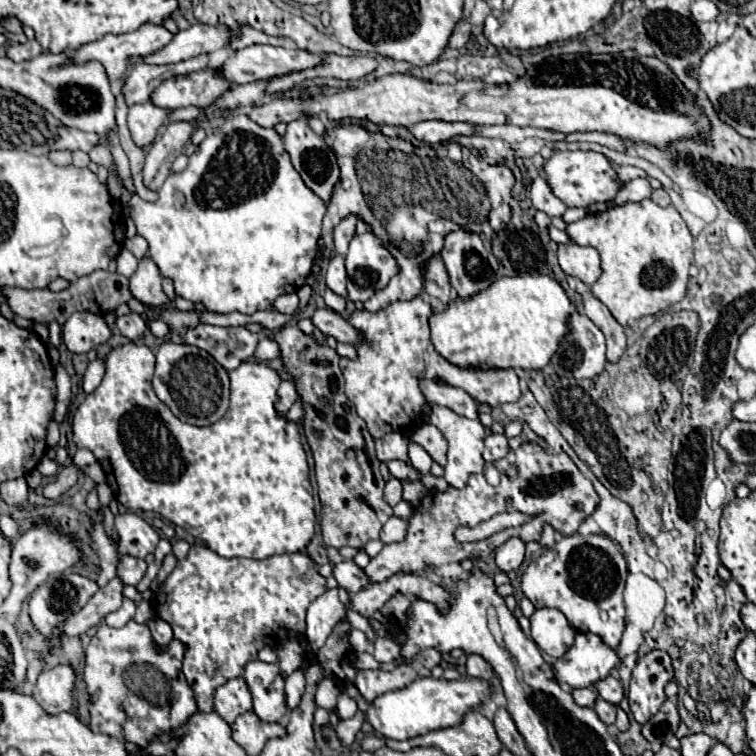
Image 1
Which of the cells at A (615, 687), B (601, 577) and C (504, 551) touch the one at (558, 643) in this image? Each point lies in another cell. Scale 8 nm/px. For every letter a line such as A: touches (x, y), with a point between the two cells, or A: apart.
A: apart
B: touches (562, 614)
C: apart

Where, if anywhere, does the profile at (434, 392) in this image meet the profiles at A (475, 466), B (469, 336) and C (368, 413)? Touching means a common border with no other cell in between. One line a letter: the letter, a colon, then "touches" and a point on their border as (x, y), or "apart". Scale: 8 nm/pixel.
A: touches (454, 411)
B: apart
C: touches (445, 384)

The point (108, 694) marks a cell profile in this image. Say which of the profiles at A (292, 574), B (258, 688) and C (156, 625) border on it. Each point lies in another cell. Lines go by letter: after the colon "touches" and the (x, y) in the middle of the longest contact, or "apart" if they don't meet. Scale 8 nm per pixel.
A: touches (184, 673)
B: apart
C: touches (153, 638)

